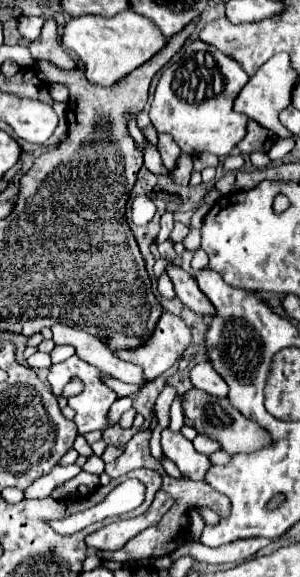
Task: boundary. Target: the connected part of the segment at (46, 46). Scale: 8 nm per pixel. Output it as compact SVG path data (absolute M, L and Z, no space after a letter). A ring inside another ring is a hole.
M55 20L45 22L45 26L41 30L41 36L29 44L29 50L31 50L31 56L33 56L35 62L47 60L47 62L55 64L61 70L73 70L75 68L73 58L61 48L61 44L57 40Z

